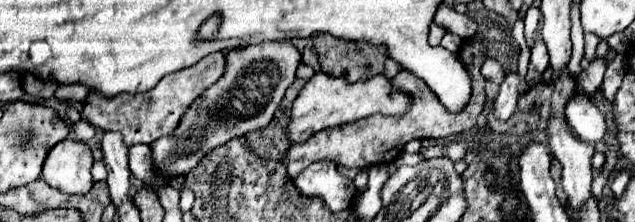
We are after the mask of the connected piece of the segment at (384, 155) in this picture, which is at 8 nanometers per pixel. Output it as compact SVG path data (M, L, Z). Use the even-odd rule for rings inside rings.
M469 39L469 41L465 41L465 45L459 51L461 61L473 61L471 65L467 65L467 69L475 79L475 91L473 91L471 101L469 101L469 105L465 107L463 113L459 113L459 115L449 113L441 105L441 101L435 97L435 93L431 93L431 89L425 85L425 81L419 81L419 77L415 77L411 71L403 69L391 83L395 83L395 87L399 87L401 91L405 91L405 93L409 93L413 97L413 103L411 103L413 107L409 109L407 115L403 115L403 117L371 115L371 117L359 119L359 121L349 123L349 125L323 129L323 131L315 133L313 137L309 137L303 143L293 143L289 147L289 151L287 151L287 155L285 155L287 157L287 173L291 177L295 177L297 173L301 173L311 163L323 161L323 159L335 161L337 165L347 167L347 169L349 167L363 169L363 167L381 165L381 163L387 165L387 163L397 159L397 145L399 145L399 155L401 155L405 143L409 143L411 139L447 139L451 135L469 131L471 127L477 125L477 117L481 115L483 105L485 105L485 89L483 89L485 79L479 73L479 67L483 63L483 49L485 49L485 45L481 41Z

